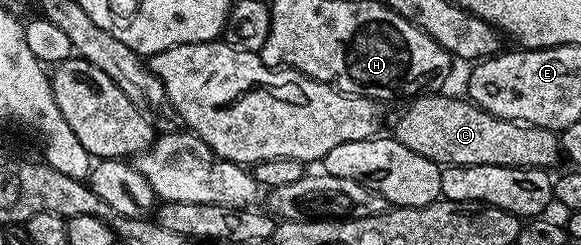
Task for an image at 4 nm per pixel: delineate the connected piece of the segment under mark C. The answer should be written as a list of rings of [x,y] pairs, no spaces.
[[[419,95],[409,102],[410,105],[398,117],[392,136],[404,143],[416,155],[432,159],[440,167],[448,165],[491,165],[492,167],[516,167],[517,169],[553,170],[553,165],[560,161],[560,137],[553,129],[523,125],[521,121],[509,121],[493,117],[469,99],[458,97],[438,97],[442,95]]]

